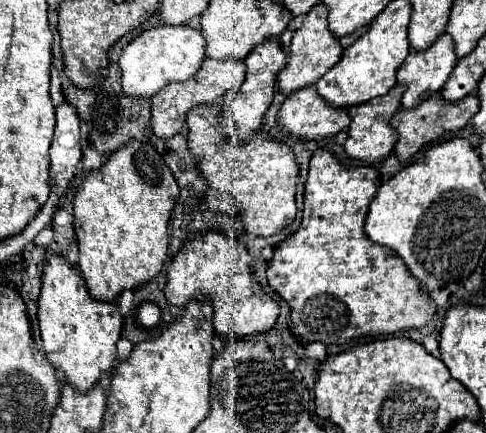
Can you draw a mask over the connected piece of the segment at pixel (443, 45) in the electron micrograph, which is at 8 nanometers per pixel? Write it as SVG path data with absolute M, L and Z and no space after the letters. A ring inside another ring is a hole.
M442 34L428 50L422 54L410 52L408 60L398 68L396 82L406 86L402 96L402 108L412 108L422 102L422 98L434 96L442 90L448 76L456 64L452 38Z

